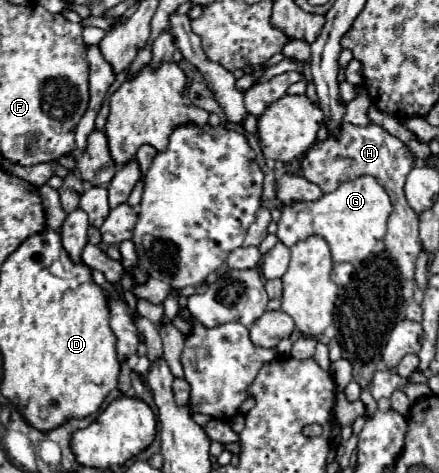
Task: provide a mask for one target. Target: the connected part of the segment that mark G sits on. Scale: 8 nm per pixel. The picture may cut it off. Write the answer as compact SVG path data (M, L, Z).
M356 177L344 181L336 191L322 195L318 201L296 201L282 209L277 224L277 237L286 247L304 241L312 235L320 235L332 253L334 263L360 263L374 251L374 241L380 241L386 231L386 221L392 211L390 197L372 177Z

